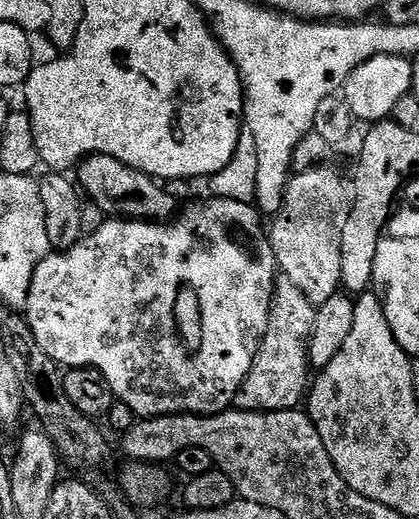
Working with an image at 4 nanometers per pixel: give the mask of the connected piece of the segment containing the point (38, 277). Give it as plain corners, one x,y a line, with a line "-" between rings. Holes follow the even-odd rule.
209,196
202,206
189,206
179,214
169,220
174,222
106,220
92,234
84,235
64,252
46,254
33,269
29,295
23,307
23,317
31,332
35,332
39,348
43,348
53,362
61,368
92,366
105,377
114,399
137,414
133,416
138,419
158,418
164,414
222,414
230,409
257,355
253,340
267,332
267,316
275,284
267,284
272,282
267,276
263,284
261,272
249,258
237,251
237,246
229,238
231,228
235,226
255,230
259,218
254,207
248,202
-
189,280
195,283
221,280
221,290
233,292
230,300
239,306
239,312
243,314
241,320
247,316
247,328
239,322
239,328
229,324
229,328
221,328
221,332
213,336
211,332
203,334
203,354
192,356
178,337
175,316
169,318
169,306
161,306
161,302
165,302
161,294
169,294
169,290
153,290
153,286
181,289

